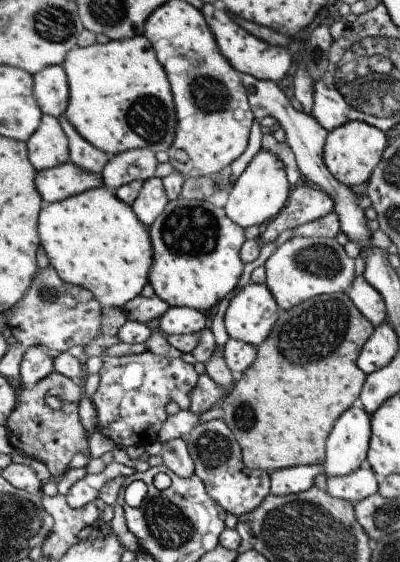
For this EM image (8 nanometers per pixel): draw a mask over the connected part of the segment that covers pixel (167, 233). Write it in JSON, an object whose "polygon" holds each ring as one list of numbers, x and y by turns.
{"polygon":[[176,199,166,204,149,230,153,230,153,250,157,250,157,266,153,266,153,282,149,282,154,296,169,307,188,307,211,315,219,300,237,286,241,276,244,264,239,252,245,241,243,229,227,218,223,208,215,207,205,199]]}

